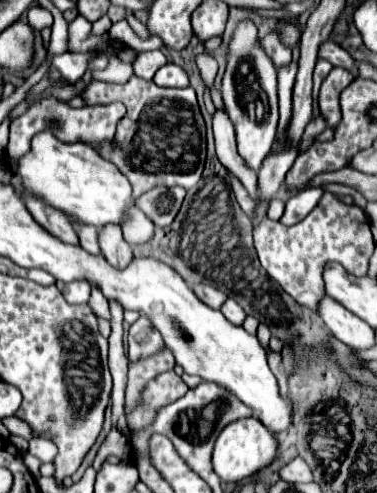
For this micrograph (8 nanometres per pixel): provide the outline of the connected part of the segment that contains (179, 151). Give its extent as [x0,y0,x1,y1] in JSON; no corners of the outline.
[81,75,205,197]

